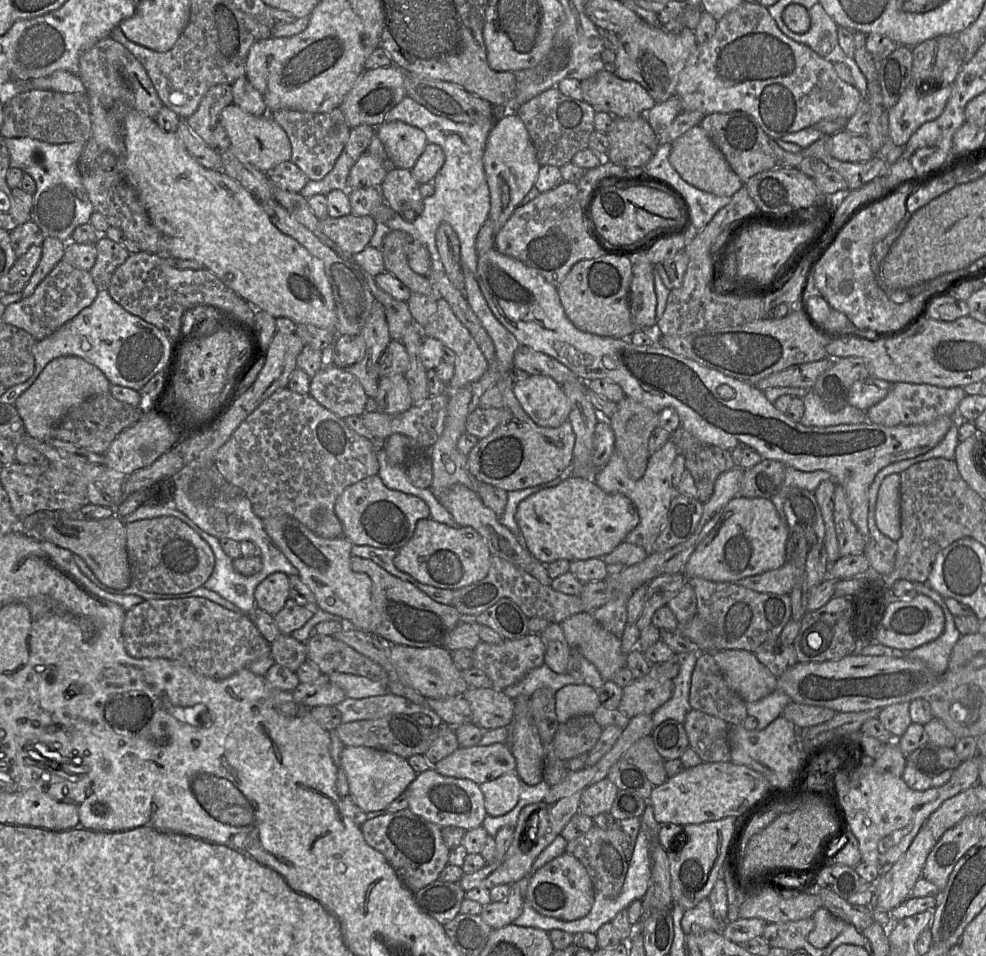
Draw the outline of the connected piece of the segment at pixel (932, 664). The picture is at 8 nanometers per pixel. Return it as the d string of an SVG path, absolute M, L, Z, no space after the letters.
M912 583L919 593L930 597L941 607L945 616L945 627L938 638L919 646L916 649L905 651L904 657L911 660L921 661L933 674L936 676L942 676L948 667L952 649L961 637L961 634L955 626L954 616L947 608L943 597L930 588L926 583Z

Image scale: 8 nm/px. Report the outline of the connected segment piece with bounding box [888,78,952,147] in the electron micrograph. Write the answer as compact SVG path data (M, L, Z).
M912 78L896 105L888 109L891 142L904 147L919 127L941 115L951 92L952 85L946 85L921 93Z

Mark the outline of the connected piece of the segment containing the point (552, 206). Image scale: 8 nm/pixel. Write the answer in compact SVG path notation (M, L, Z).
M563 181L555 188L540 193L528 203L518 206L496 233L495 248L500 253L535 269L546 281L557 287L574 264L603 255L587 233L582 213L577 184Z

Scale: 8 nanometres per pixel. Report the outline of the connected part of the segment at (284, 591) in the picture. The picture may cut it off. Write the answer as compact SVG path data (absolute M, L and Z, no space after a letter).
M275 572L266 577L254 592L256 607L274 616L290 598L289 576Z

